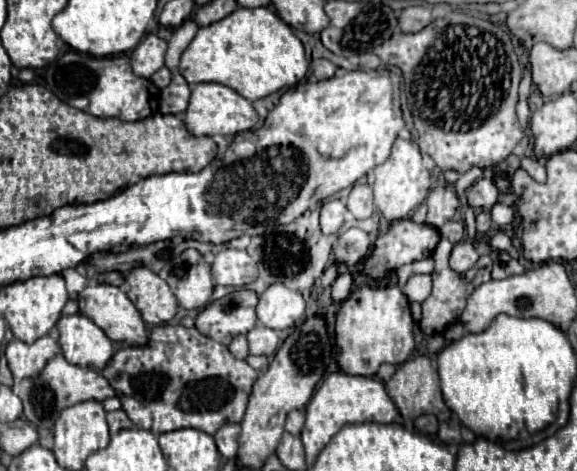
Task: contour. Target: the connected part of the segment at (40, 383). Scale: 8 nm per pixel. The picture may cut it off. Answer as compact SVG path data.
M58 354L56 358L52 358L44 370L38 376L32 378L24 378L18 384L18 396L24 404L24 416L40 430L52 430L56 418L60 416L60 412L72 404L78 402L86 402L86 400L98 400L102 402L104 398L114 396L116 392L112 390L112 386L102 378L102 374L98 374L96 370L90 368L82 368L82 366L74 366L70 362L64 360L62 354Z

